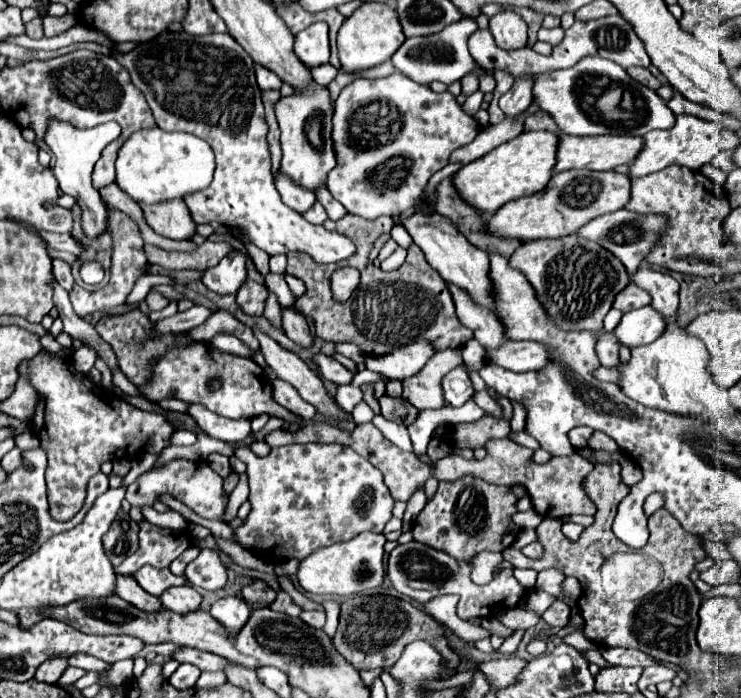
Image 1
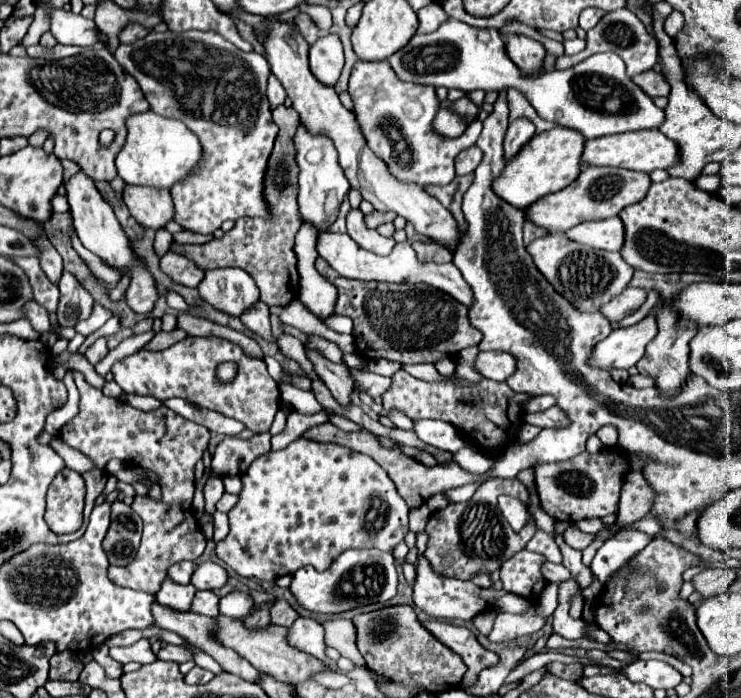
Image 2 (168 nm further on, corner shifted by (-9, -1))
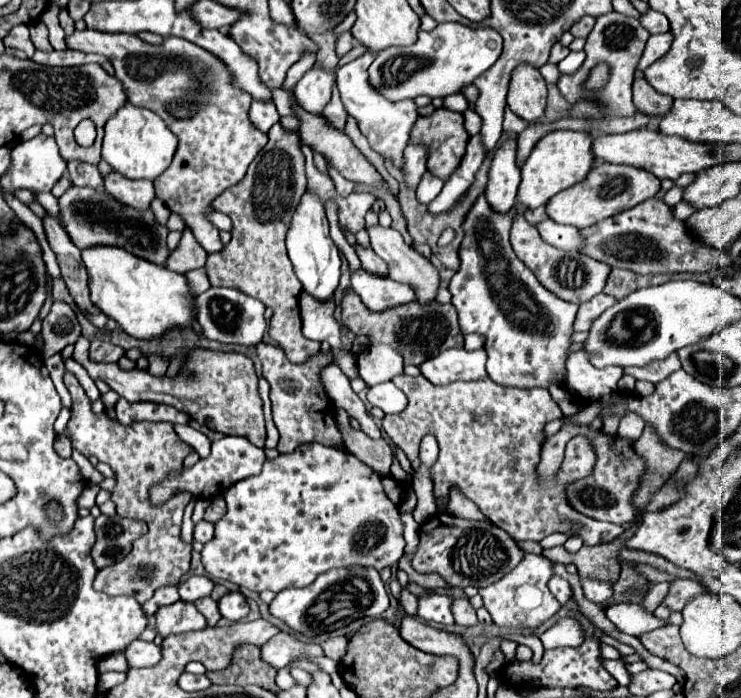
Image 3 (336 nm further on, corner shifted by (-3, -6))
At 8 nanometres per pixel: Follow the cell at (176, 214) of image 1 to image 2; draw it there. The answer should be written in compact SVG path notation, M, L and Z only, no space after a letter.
M125 185L123 201L131 215L149 229L163 229L175 219L175 205L169 191L141 189L135 185Z

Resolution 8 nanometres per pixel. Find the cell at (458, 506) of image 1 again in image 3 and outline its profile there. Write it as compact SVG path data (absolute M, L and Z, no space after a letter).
M447 512L435 514L421 524L419 538L421 542L413 558L413 568L417 572L437 572L453 588L487 588L509 574L525 556L517 542L491 522L463 520Z

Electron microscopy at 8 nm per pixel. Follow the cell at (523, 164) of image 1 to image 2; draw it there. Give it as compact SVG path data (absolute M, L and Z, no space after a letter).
M557 125L549 131L535 135L531 141L523 145L523 149L513 159L505 163L505 169L501 171L501 175L493 179L491 183L493 193L503 201L509 201L509 205L513 207L527 209L537 199L553 191L561 191L569 183L573 183L573 179L581 171L583 143L585 139L581 137L581 133L565 127L557 127Z

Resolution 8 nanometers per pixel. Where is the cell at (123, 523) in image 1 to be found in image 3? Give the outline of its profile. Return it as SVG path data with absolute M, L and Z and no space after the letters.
M101 514L95 518L95 536L97 542L91 548L91 558L97 568L105 568L113 562L119 562L131 550L135 538L147 532L147 524L141 520L129 520L119 516Z

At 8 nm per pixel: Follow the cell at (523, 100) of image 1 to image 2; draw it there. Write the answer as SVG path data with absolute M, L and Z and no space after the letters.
M519 117L513 123L509 123L509 129L507 129L507 135L505 135L505 143L503 143L505 159L513 157L533 135L535 135L535 125L529 119Z

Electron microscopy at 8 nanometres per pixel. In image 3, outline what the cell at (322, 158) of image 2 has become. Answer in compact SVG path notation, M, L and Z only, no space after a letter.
M305 192L299 208L295 210L287 234L287 250L289 250L289 260L293 262L293 270L303 286L303 292L307 292L319 302L329 302L339 286L341 258L337 246L329 236L329 222L325 216L325 208L315 194Z

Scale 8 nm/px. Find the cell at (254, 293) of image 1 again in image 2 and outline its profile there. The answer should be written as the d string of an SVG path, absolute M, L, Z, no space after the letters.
M257 301L253 307L245 309L241 313L241 321L245 327L255 331L263 339L275 341L275 337L271 337L271 327L269 327L269 305L265 305L263 301Z

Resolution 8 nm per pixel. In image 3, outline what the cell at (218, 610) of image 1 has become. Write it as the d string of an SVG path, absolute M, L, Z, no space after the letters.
M227 592L219 600L219 610L221 610L223 618L237 622L249 614L249 604L241 592Z

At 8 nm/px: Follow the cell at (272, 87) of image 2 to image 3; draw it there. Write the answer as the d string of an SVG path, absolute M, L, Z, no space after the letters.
M253 102L249 110L249 120L257 130L267 134L269 128L279 122L279 114L273 102Z

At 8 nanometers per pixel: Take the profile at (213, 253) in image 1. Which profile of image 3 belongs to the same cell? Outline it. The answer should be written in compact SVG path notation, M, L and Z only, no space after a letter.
M275 124L269 130L267 146L255 156L245 178L211 202L213 210L219 210L231 218L233 228L231 242L219 254L211 254L205 264L211 286L237 288L243 294L261 300L263 306L273 308L269 336L279 344L279 348L285 350L285 356L291 362L305 362L319 350L319 342L307 340L301 334L301 318L297 308L301 286L295 278L285 248L293 212L297 210L305 190L305 156L301 152L299 138L287 132L281 124Z

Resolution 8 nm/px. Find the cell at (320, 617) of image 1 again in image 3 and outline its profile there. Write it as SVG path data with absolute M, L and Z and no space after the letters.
M279 632L271 642L261 646L261 660L267 662L273 668L285 668L295 656L299 654L309 654L311 657L321 657L324 655L319 644L313 642L301 642L291 634Z

